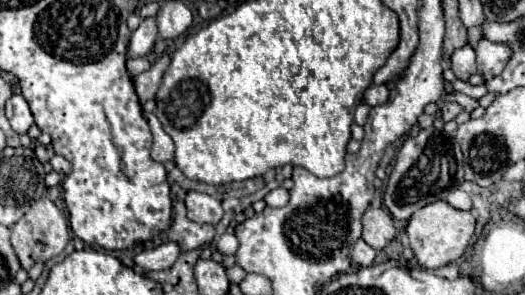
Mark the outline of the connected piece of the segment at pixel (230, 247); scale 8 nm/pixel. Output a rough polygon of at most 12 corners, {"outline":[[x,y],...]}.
{"outline":[[233,233],[219,237],[217,249],[231,255],[237,251],[239,241]]}

